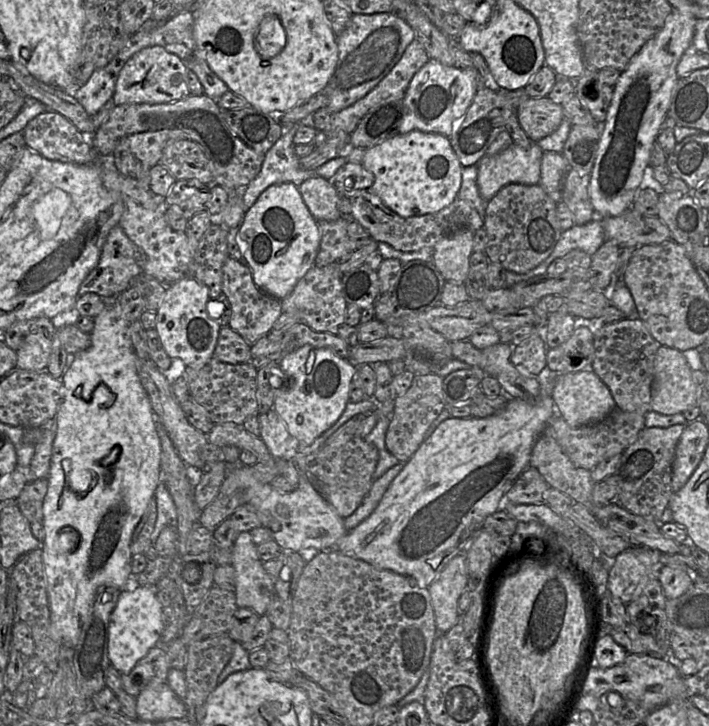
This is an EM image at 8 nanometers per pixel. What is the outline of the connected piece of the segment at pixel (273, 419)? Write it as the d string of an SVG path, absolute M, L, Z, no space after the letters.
M274 409L266 412L260 412L257 416L260 424L260 438L265 443L274 459L288 460L292 459L295 455L302 455L297 453L299 442L289 434L286 425Z

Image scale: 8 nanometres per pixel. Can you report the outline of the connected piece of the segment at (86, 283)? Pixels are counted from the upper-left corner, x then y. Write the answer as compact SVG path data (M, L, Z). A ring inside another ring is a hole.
M115 226L105 240L97 265L79 287L78 296L95 293L104 299L118 298L140 273L136 245L121 227Z

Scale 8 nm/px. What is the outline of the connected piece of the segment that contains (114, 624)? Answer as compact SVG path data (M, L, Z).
M139 585L132 591L121 590L109 617L108 656L111 665L121 674L130 673L141 658L159 645L165 627L163 606L152 587Z

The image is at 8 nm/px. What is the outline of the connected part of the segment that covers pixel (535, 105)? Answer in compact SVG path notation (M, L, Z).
M548 96L526 99L517 112L522 128L533 142L553 133L564 118L561 104L554 103Z

